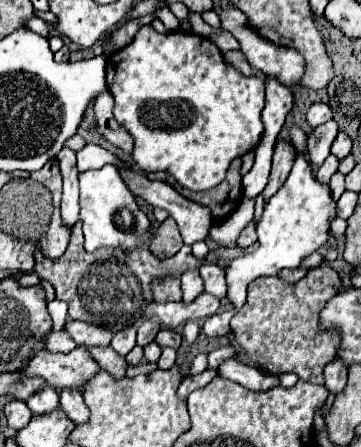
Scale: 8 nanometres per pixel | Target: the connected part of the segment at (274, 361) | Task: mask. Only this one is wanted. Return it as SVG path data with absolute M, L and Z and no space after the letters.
M327 262L311 268L295 284L289 284L279 276L259 276L253 280L245 306L231 318L235 342L243 350L237 358L247 366L267 370L269 374L293 372L301 380L323 384L323 368L333 360L337 340L325 336L325 332L317 332L317 316L339 288L339 274Z

